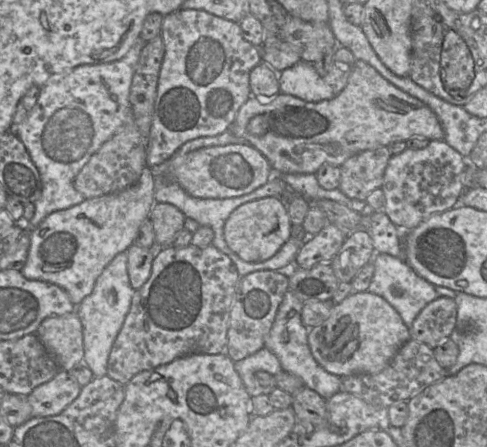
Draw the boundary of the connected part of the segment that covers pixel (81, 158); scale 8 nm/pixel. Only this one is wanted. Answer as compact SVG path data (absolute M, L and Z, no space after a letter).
M140 36L119 60L80 65L40 87L35 106L16 129L16 136L29 152L43 184L42 195L34 203L35 214L29 221L29 232L51 213L87 199L74 188L74 179L103 143L132 118L130 87L145 44Z

